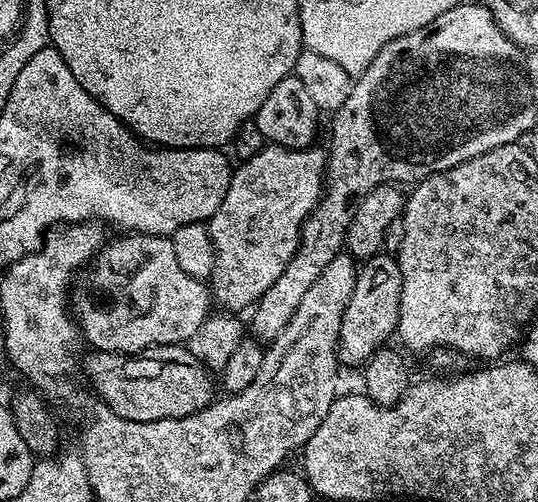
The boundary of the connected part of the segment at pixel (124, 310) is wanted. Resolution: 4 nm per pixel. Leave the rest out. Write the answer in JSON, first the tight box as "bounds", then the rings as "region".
{"bounds":[71,233,211,354],"region":[[[134,233],[121,237],[125,238],[106,241],[100,254],[88,268],[80,271],[71,287],[71,313],[82,339],[94,350],[116,354],[139,354],[155,346],[180,346],[196,339],[199,328],[211,313],[210,287],[179,268],[172,237]]]}

